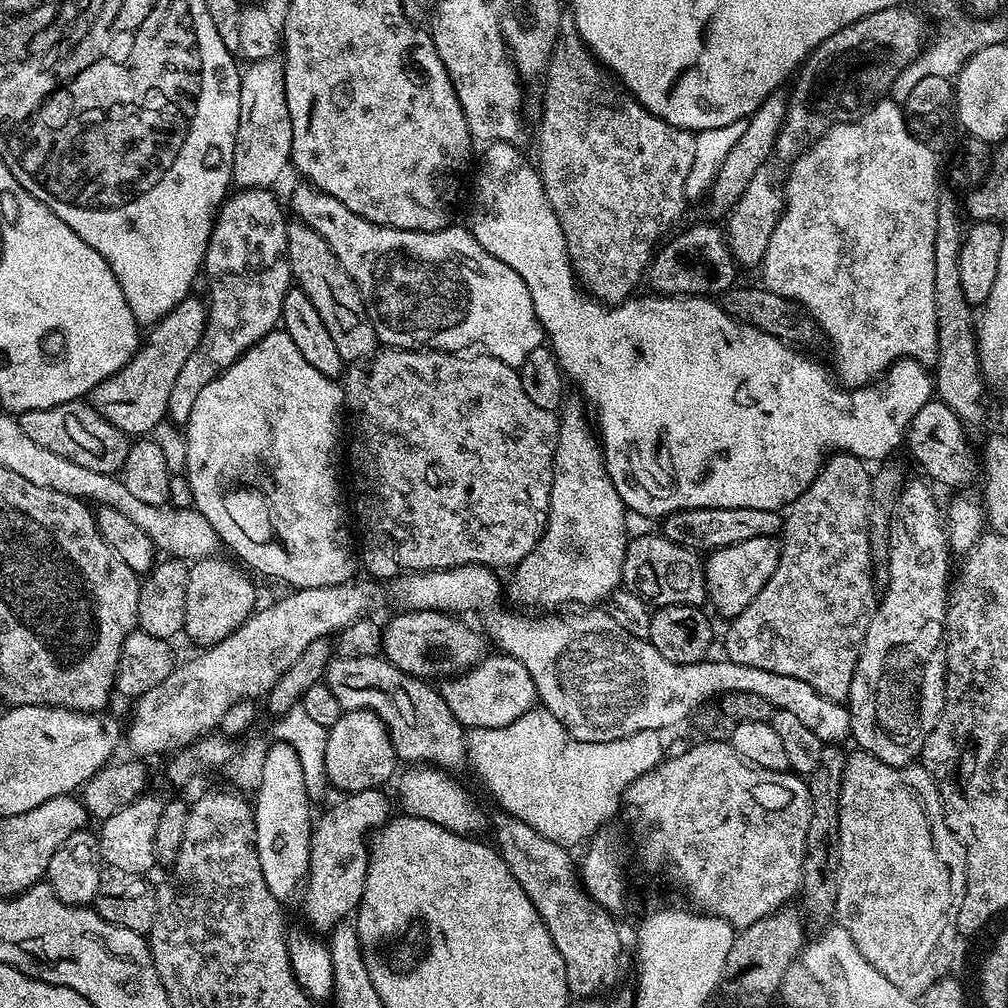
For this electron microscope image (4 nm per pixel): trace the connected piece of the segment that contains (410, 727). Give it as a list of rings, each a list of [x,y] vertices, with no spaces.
[[[383,655],[334,658],[324,672],[323,683],[327,684],[330,694],[338,698],[341,709],[350,711],[364,709],[376,714],[388,728],[393,750],[401,761],[408,760],[404,762],[412,766],[435,766],[448,774],[456,774],[454,772],[468,764],[466,730],[460,725],[458,718],[450,714],[450,706],[446,706],[446,702],[441,698],[439,687],[406,675]]]

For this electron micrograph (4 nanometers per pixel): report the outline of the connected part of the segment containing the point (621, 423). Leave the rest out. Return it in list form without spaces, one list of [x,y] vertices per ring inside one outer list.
[[[504,140],[489,143],[485,148],[488,149],[480,160],[480,173],[476,176],[476,189],[472,192],[472,224],[470,223],[472,237],[487,252],[494,254],[494,258],[506,262],[506,266],[510,266],[510,270],[514,270],[514,274],[518,274],[518,278],[526,282],[530,298],[534,302],[534,314],[540,320],[547,343],[557,362],[560,363],[561,372],[569,381],[576,380],[577,386],[584,391],[585,398],[596,407],[595,423],[598,425],[598,439],[602,445],[604,465],[614,482],[614,490],[618,490],[629,513],[637,512],[640,516],[663,518],[687,508],[749,508],[780,512],[785,506],[793,504],[810,486],[810,482],[814,482],[824,461],[833,454],[857,456],[865,462],[887,461],[891,457],[888,455],[899,444],[901,447],[905,443],[914,414],[918,414],[918,410],[922,410],[922,406],[926,406],[926,402],[933,399],[933,373],[918,360],[896,360],[883,376],[873,380],[872,383],[865,384],[862,388],[845,390],[833,379],[825,365],[824,369],[822,365],[815,364],[810,357],[803,356],[800,353],[803,351],[754,326],[740,325],[715,299],[708,296],[637,295],[635,298],[611,306],[593,300],[580,287],[576,274],[572,271],[572,259],[568,257],[568,247],[565,246],[564,237],[560,234],[560,223],[546,198],[546,190],[542,186],[540,173],[534,167],[533,161],[531,164],[519,152],[516,144],[508,144]]]

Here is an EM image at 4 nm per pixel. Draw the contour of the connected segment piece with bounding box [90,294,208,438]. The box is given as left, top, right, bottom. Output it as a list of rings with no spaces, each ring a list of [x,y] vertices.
[[[190,294],[182,302],[178,302],[178,306],[174,306],[174,310],[170,310],[159,320],[157,324],[151,325],[149,334],[141,343],[140,347],[130,358],[130,362],[116,372],[110,378],[103,380],[98,386],[94,386],[94,390],[90,394],[90,403],[92,408],[102,414],[102,418],[106,418],[106,422],[110,422],[119,430],[132,438],[140,438],[151,428],[156,428],[168,415],[168,403],[170,402],[170,390],[174,390],[174,381],[178,378],[182,365],[186,363],[186,358],[190,358],[190,354],[194,354],[194,350],[198,346],[198,342],[204,333],[204,327],[208,321],[208,309],[203,299],[195,300],[195,295]]]

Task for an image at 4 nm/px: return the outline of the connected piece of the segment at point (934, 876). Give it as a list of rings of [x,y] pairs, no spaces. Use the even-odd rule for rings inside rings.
[[[855,751],[845,759],[843,778],[840,783],[840,809],[838,810],[838,842],[840,843],[840,881],[838,882],[838,898],[836,899],[835,919],[839,927],[854,938],[854,946],[862,950],[862,958],[874,966],[881,974],[890,978],[898,990],[913,998],[923,997],[935,983],[949,975],[948,967],[956,956],[956,939],[958,933],[958,910],[962,906],[962,898],[968,881],[968,867],[966,866],[966,854],[959,838],[950,830],[950,826],[944,821],[944,806],[940,802],[940,795],[936,789],[936,783],[924,766],[919,763],[910,763],[906,767],[894,767],[880,759],[874,758],[868,752]]]

